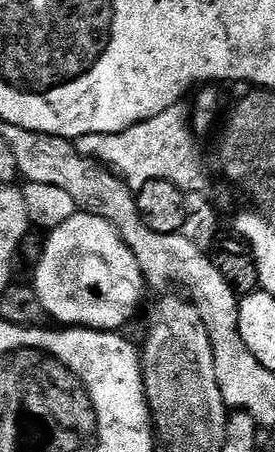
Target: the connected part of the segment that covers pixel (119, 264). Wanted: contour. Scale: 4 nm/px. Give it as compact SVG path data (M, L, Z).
M77 213L49 232L38 268L34 270L32 286L40 297L47 316L58 322L55 324L88 327L92 331L121 332L122 326L133 317L134 310L142 299L144 280L134 250L122 240L118 230L108 221L104 221L104 217Z

